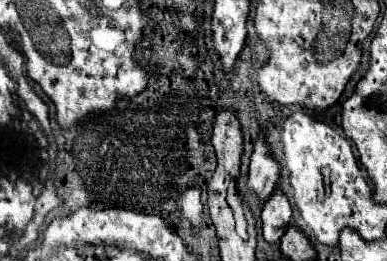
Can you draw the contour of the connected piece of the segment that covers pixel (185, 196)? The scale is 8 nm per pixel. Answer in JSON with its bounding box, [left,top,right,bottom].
[178,188,204,230]

